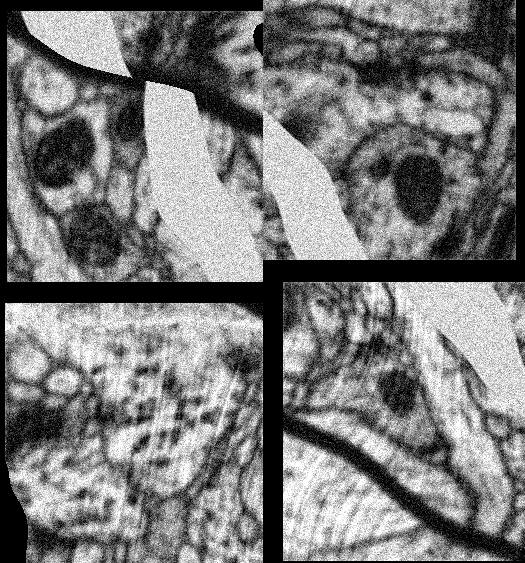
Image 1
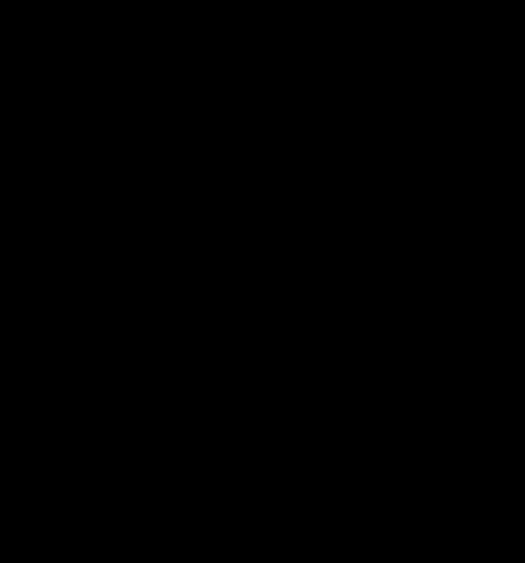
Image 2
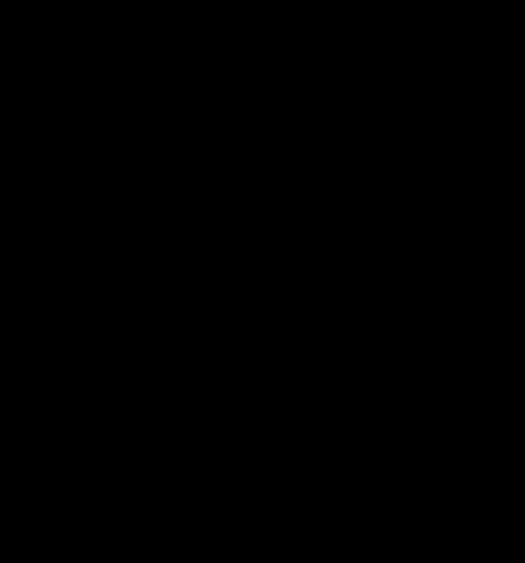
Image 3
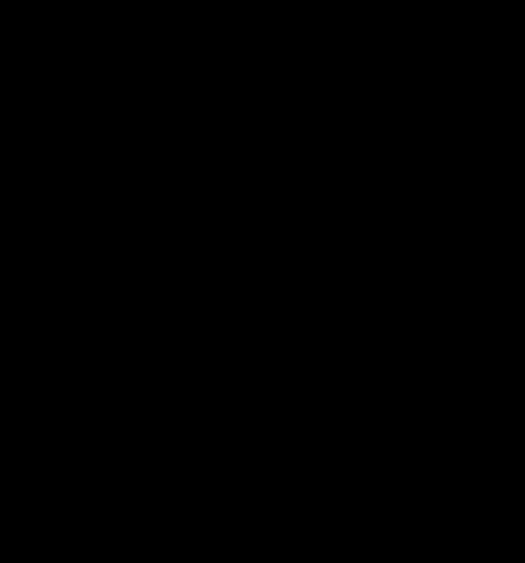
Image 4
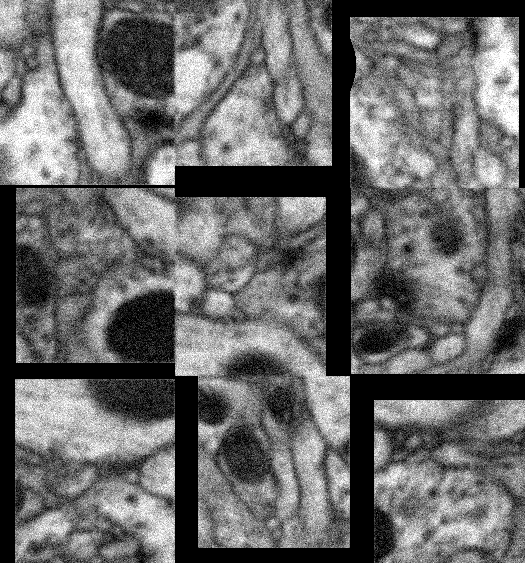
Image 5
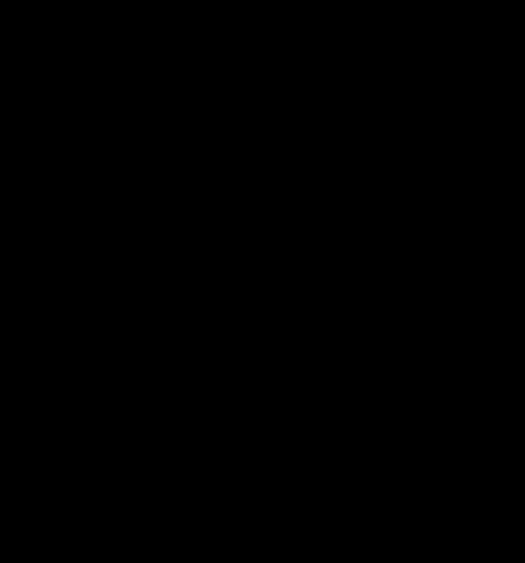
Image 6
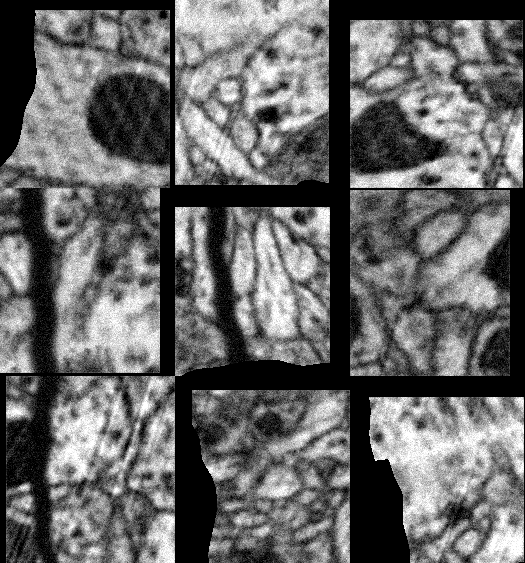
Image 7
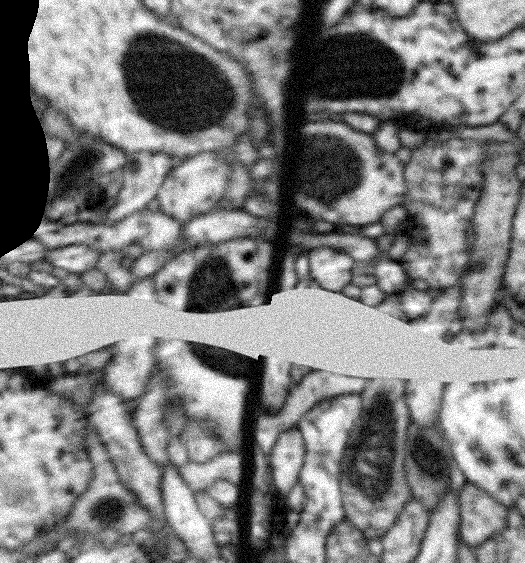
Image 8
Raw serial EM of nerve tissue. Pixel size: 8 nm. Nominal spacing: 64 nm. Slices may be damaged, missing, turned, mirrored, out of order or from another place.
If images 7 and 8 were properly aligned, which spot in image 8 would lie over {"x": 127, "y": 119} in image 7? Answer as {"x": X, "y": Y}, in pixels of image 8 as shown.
{"x": 161, "y": 84}

